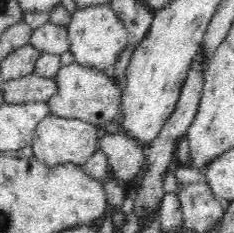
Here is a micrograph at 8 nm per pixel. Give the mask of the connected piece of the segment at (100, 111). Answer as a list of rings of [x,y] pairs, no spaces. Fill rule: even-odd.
[[[74,62],[61,67],[54,79],[58,92],[47,101],[51,115],[75,118],[94,126],[105,121],[115,121],[120,116],[122,84],[115,80],[110,70],[99,72]]]

